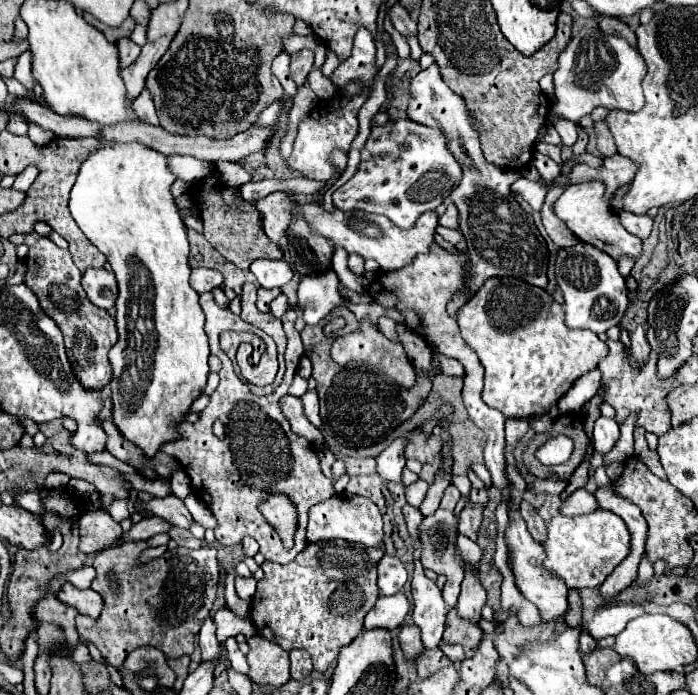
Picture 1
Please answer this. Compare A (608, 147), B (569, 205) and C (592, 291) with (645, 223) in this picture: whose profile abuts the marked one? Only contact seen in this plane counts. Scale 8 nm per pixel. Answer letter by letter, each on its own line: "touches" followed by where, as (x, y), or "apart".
A: apart
B: touches (627, 229)
C: apart

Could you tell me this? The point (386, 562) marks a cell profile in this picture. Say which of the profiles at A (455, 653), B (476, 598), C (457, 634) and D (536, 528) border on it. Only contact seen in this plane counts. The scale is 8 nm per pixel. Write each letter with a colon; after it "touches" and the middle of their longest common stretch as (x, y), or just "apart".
A: apart
B: apart
C: apart
D: apart

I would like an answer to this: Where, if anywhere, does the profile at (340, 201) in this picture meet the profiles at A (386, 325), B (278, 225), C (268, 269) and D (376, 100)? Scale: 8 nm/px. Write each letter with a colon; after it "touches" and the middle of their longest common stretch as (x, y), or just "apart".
A: apart
B: apart
C: apart
D: touches (356, 168)

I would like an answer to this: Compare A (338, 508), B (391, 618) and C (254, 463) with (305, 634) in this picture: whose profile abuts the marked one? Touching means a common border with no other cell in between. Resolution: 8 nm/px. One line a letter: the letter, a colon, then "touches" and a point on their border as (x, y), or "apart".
A: touches (347, 542)
B: touches (368, 611)
C: touches (289, 561)

